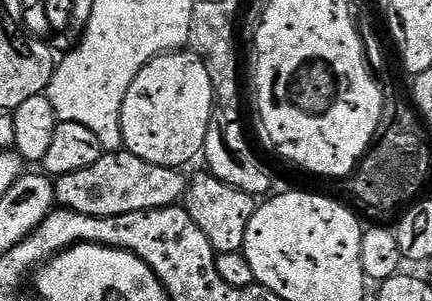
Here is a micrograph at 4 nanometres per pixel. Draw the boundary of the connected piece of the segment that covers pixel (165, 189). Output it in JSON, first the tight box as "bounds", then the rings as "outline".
{"bounds":[77,149,188,217],"outline":[[[126,149],[116,150],[114,153],[100,154],[98,161],[89,165],[83,171],[78,172],[79,179],[79,203],[77,210],[82,215],[96,215],[97,217],[113,217],[125,213],[137,213],[138,211],[152,211],[162,207],[174,207],[187,194],[188,176],[183,176],[182,170],[173,167],[162,167],[146,163],[141,157],[130,155]]]}

